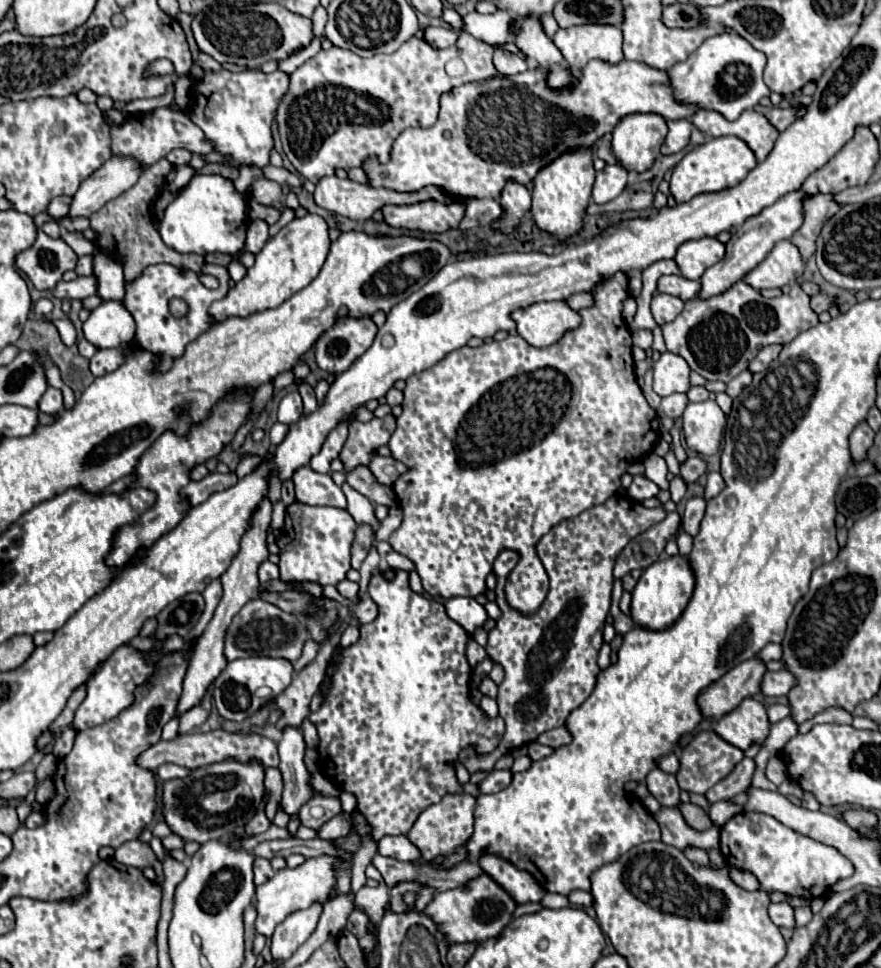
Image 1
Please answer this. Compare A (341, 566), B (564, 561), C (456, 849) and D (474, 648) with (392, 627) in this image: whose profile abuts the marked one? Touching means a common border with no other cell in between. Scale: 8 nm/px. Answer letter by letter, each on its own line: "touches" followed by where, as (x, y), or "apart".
A: apart
B: touches (499, 742)
C: touches (428, 807)
D: touches (466, 655)

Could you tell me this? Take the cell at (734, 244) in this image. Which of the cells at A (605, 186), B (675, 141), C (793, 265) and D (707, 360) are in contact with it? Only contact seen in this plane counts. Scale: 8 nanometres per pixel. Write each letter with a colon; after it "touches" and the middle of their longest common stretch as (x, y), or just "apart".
A: apart
B: apart
C: touches (764, 257)
D: touches (720, 292)

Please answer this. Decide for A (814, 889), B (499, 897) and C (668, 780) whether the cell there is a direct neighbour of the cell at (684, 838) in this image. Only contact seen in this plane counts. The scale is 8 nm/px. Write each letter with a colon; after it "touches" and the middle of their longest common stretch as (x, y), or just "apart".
A: touches (719, 838)
B: apart
C: touches (669, 806)

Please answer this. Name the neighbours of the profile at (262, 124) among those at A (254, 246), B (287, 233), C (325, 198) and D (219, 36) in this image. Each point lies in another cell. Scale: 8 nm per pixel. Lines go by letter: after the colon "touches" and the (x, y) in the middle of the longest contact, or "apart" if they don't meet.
A: apart
B: apart
C: apart
D: touches (252, 67)

